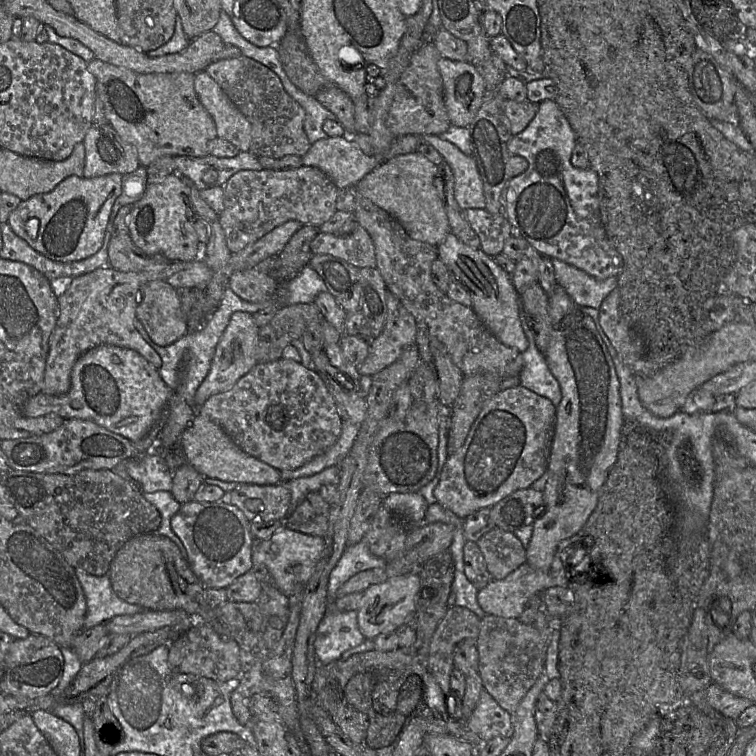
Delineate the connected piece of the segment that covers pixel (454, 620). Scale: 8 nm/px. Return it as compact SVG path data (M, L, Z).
M450 606L445 616L437 625L431 638L428 657L429 672L433 676L436 683L446 695L446 701L451 694L450 678L454 667L454 650L457 644L465 640L475 642L480 632L481 618L474 612L464 607Z

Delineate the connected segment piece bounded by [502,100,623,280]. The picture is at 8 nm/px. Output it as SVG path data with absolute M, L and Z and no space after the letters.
M540 102L533 120L521 133L513 135L507 145L510 153L527 160L528 167L504 187L503 214L511 225L512 236L526 240L543 257L561 260L598 280L617 277L622 270L623 259L609 242L601 222L598 175L592 169L579 169L571 164L571 155L576 145L575 133L556 102Z

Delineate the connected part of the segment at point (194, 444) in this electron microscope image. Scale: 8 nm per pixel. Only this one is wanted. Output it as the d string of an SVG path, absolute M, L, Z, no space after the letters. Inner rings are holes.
M197 413L182 434L188 463L204 477L249 485L274 485L281 482L280 471L241 450L224 429Z

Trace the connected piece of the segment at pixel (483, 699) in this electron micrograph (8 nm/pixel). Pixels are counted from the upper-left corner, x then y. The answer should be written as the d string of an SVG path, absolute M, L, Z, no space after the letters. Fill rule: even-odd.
M485 690L467 720L468 729L487 743L496 737L511 738L512 716L504 710Z

